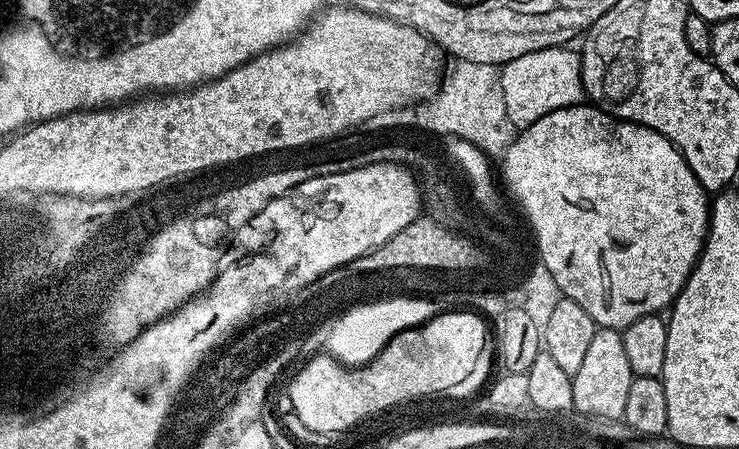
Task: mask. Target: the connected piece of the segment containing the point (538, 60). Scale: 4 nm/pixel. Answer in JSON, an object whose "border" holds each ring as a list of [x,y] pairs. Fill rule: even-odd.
{"border":[[[568,46],[547,47],[546,50],[524,54],[501,67],[500,89],[506,102],[507,117],[515,129],[526,129],[554,110],[571,108],[585,101],[581,55],[572,50]]]}

